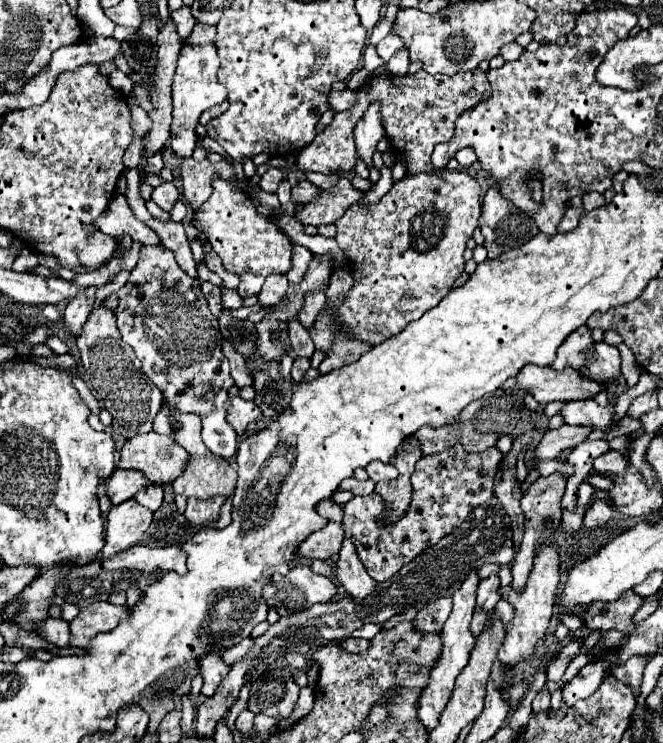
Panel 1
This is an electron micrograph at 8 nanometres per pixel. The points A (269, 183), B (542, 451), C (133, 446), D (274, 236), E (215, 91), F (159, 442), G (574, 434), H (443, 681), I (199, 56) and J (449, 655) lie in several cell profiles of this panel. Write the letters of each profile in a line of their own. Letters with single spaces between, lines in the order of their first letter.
A
B G
C F
D
E I
H J

